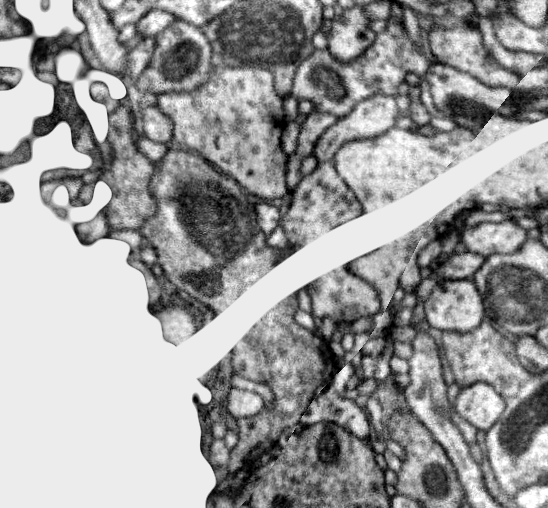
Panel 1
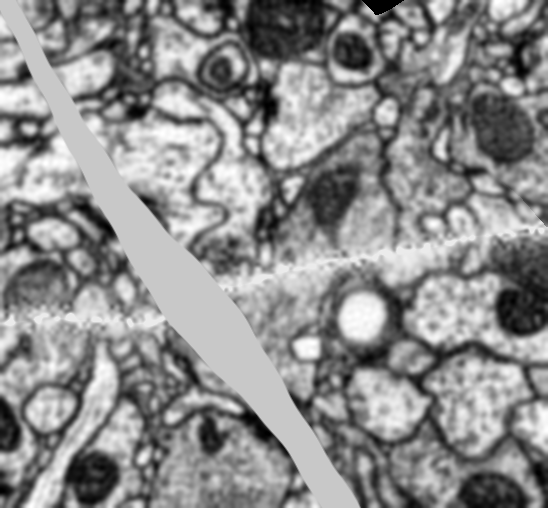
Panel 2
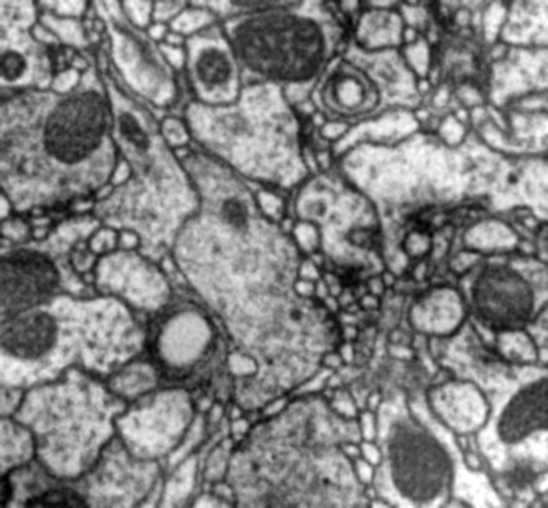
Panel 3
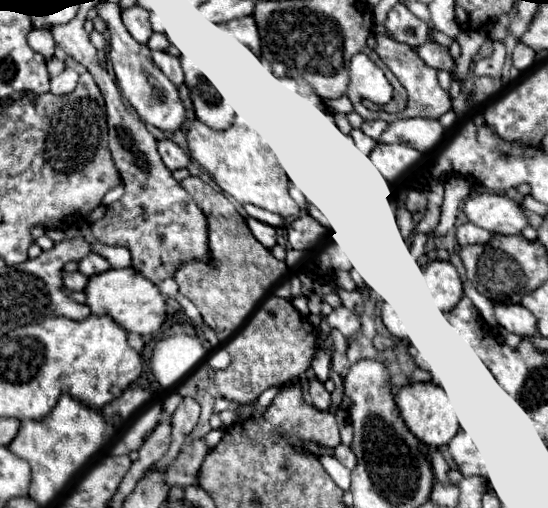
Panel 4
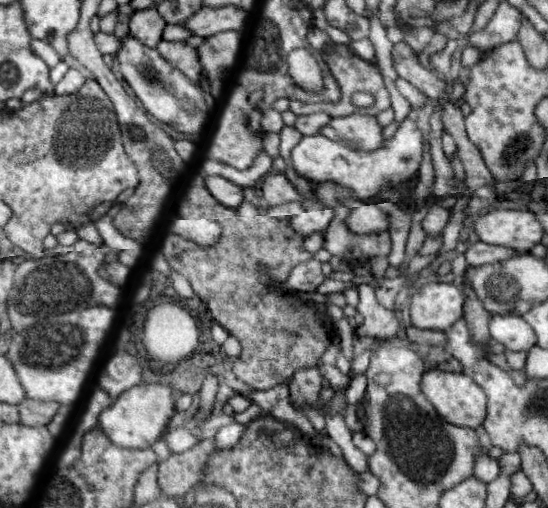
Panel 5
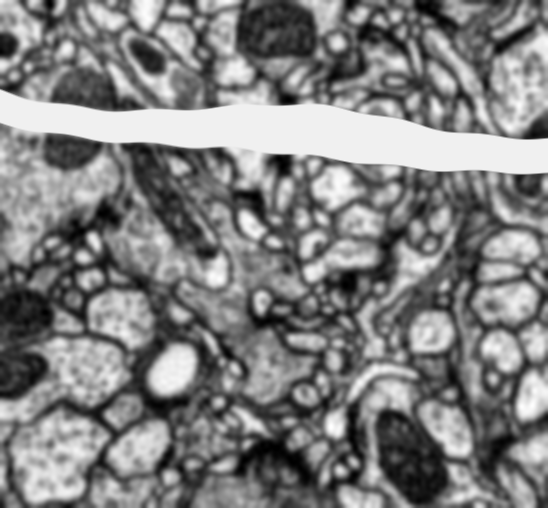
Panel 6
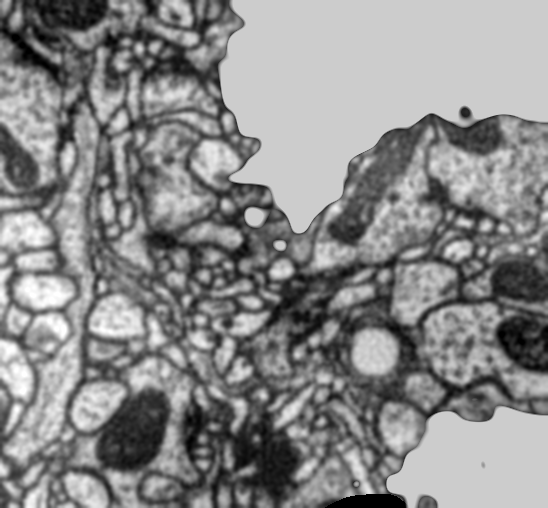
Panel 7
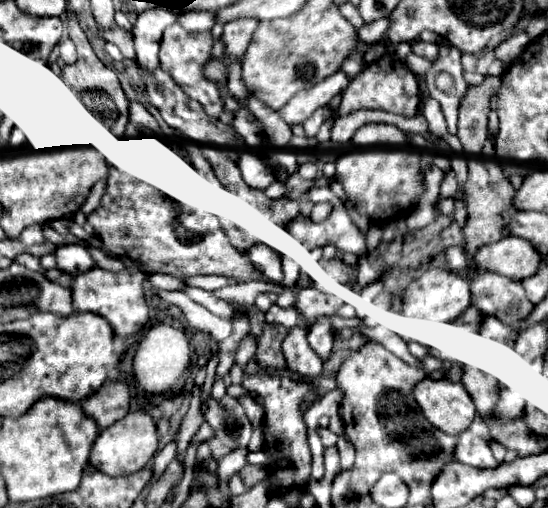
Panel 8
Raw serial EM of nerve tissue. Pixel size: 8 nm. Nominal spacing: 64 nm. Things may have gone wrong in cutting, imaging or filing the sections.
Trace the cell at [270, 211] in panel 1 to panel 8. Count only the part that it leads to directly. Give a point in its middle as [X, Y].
[254, 169]

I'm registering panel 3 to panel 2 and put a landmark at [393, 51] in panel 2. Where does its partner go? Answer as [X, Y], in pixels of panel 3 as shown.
[165, 67]

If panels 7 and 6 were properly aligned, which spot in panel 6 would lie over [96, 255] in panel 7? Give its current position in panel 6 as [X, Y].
[449, 270]

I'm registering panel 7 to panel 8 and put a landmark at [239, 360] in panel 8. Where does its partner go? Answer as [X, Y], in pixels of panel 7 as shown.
[301, 362]

